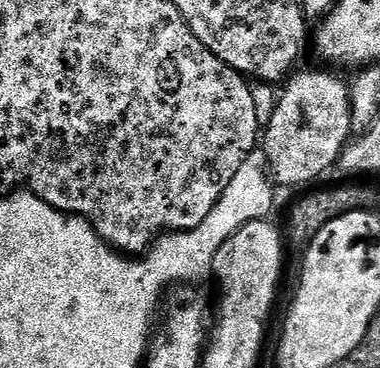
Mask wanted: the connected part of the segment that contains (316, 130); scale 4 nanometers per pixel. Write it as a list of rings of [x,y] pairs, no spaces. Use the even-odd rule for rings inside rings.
[[[313,69],[310,73],[294,72],[284,82],[285,90],[282,91],[269,121],[267,117],[267,124],[263,129],[263,156],[267,162],[268,172],[278,186],[309,185],[316,177],[323,176],[332,165],[334,168],[340,162],[341,152],[349,144],[354,132],[349,86],[348,80],[344,81],[333,73],[324,73],[321,69]]]

